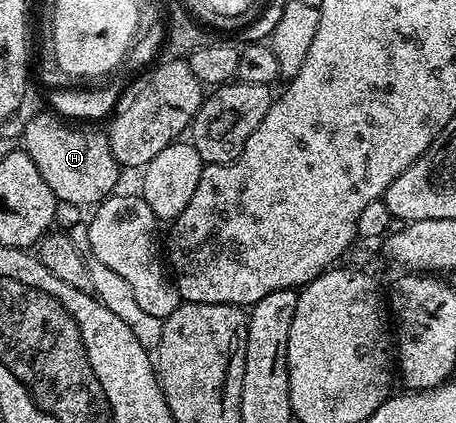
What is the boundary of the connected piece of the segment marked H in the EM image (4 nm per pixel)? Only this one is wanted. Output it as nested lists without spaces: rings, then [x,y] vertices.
[[[54,113],[39,114],[36,118],[31,118],[27,122],[27,127],[23,130],[22,149],[27,151],[27,155],[37,164],[37,172],[45,179],[45,184],[55,193],[56,199],[60,203],[68,202],[71,206],[88,206],[94,208],[105,198],[116,193],[119,182],[121,167],[118,160],[113,156],[113,148],[109,144],[106,133],[102,129],[90,130],[87,124],[72,124]]]

